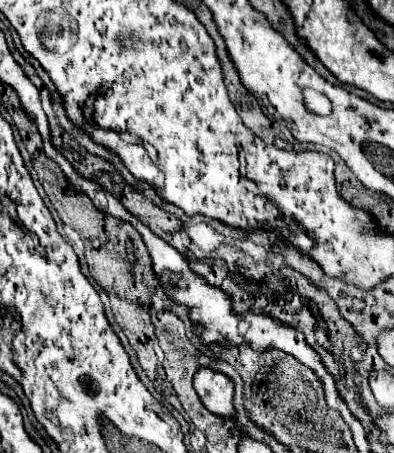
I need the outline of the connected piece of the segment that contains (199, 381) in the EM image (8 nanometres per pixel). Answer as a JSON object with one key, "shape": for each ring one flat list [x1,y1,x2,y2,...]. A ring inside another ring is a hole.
{"shape":[[202,367,194,375,194,389,208,411,222,417,234,413,234,405,232,405,234,383,226,375]]}

